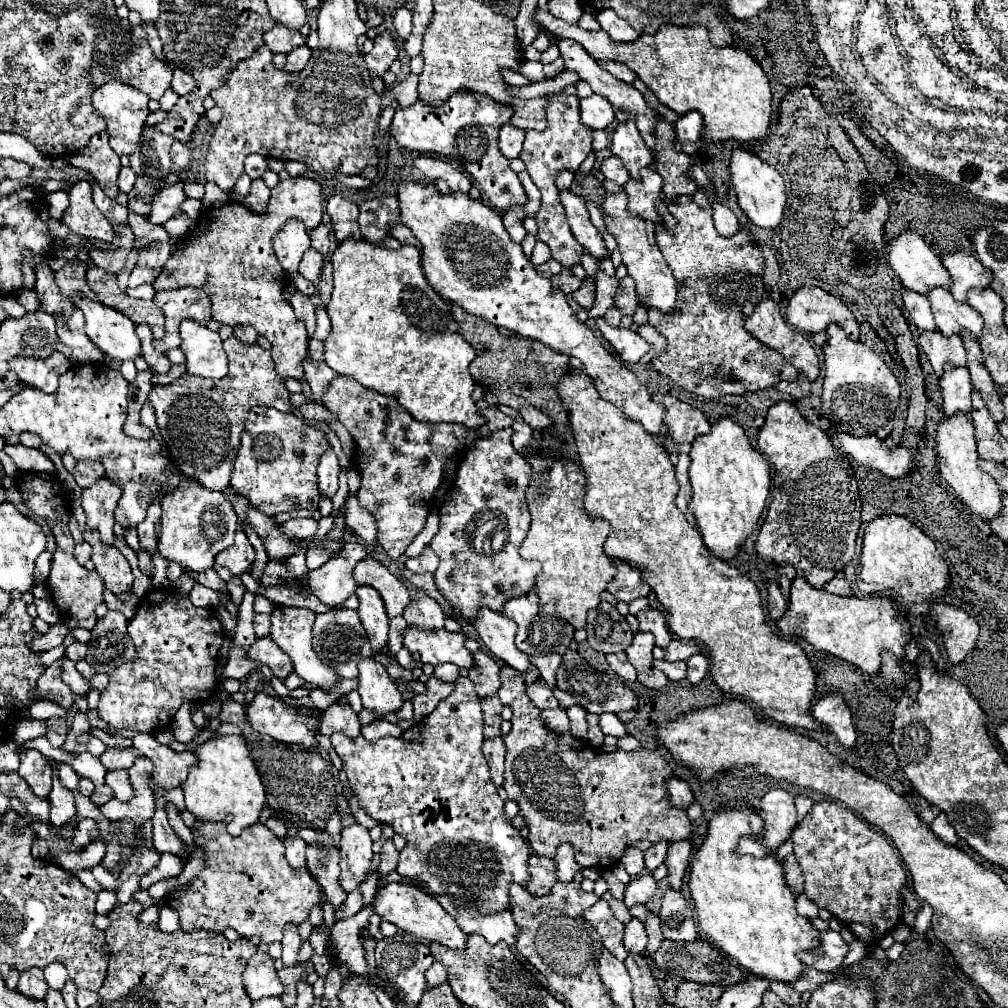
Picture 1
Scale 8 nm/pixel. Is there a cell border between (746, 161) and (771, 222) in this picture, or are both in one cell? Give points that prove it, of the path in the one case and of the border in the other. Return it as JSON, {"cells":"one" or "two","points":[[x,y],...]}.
{"cells":"one","points":[[758,192]]}

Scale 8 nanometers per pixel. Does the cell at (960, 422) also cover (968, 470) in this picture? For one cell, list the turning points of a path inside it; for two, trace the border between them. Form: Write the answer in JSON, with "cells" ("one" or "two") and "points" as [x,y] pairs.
{"cells":"one","points":[[960,442]]}

